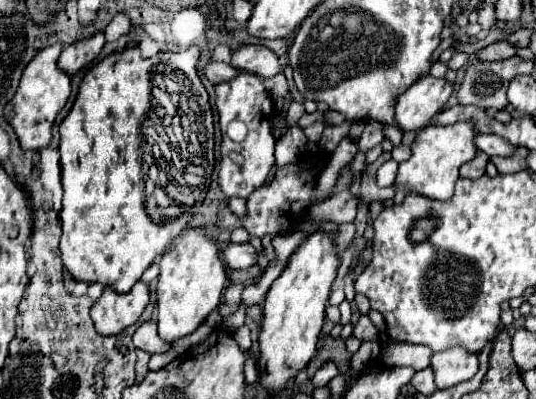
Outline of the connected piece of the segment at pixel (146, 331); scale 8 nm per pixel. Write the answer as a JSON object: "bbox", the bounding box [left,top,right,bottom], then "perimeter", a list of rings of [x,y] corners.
{"bbox":[133,320,171,354],"perimeter":[[[147,320],[147,322],[143,322],[143,324],[135,330],[135,334],[133,334],[133,344],[135,344],[137,348],[145,350],[147,354],[163,354],[163,352],[167,352],[167,350],[171,348],[169,342],[165,342],[165,340],[159,338],[155,320]]]}

